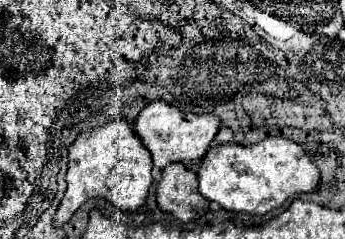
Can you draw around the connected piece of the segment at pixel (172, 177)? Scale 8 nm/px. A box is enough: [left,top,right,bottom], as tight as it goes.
[157,163,209,223]

